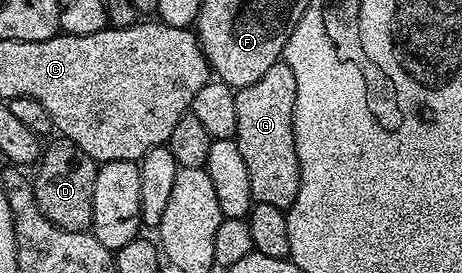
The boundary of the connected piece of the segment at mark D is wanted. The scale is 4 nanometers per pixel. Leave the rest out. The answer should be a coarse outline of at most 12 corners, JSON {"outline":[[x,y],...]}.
{"outline":[[50,139],[31,183],[39,210],[68,232],[93,227],[98,161]]}

